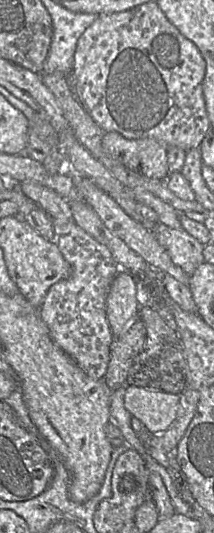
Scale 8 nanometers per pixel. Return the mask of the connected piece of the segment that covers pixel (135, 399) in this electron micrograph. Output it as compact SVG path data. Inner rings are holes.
M127 385L124 406L138 418L152 434L161 434L170 428L177 417L180 394Z

